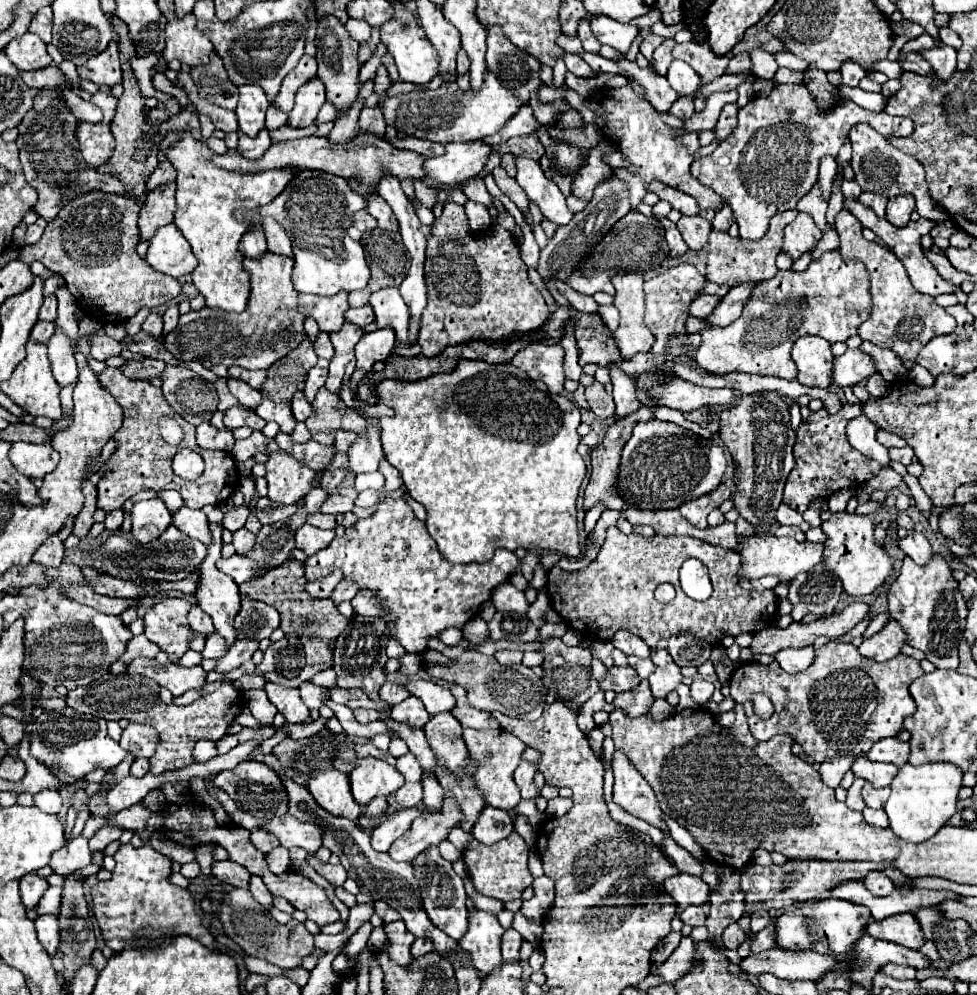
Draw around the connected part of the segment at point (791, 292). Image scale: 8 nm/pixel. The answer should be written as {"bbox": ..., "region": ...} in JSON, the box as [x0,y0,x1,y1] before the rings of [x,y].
{"bbox":[695,250,871,380],"region":[[[839,250],[825,252],[823,258],[813,260],[805,272],[779,270],[775,278],[757,284],[751,302],[747,302],[741,318],[731,322],[729,326],[709,326],[701,330],[701,344],[695,352],[695,362],[709,374],[729,374],[729,372],[745,372],[745,374],[761,374],[761,376],[779,376],[785,380],[793,380],[797,376],[795,362],[791,360],[791,346],[803,334],[815,334],[825,338],[829,344],[837,340],[847,340],[857,334],[857,326],[865,322],[871,306],[869,296],[869,274],[861,262],[845,262]]]}

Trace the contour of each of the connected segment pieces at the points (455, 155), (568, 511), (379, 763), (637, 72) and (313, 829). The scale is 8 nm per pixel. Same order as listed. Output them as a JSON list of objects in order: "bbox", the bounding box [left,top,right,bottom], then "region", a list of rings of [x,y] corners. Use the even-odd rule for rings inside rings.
[{"bbox":[423,142,491,184],"region":[[[451,142],[445,146],[447,152],[443,156],[427,158],[423,164],[425,178],[435,184],[457,184],[475,178],[491,152],[491,148],[483,142]]]},{"bbox":[377,358,585,564],"region":[[[463,358],[457,368],[449,374],[433,374],[429,378],[417,380],[417,382],[399,382],[399,380],[383,380],[377,386],[377,396],[383,404],[391,406],[395,410],[393,418],[381,420],[381,440],[383,440],[383,452],[385,458],[399,470],[403,484],[411,498],[421,502],[427,510],[427,530],[433,536],[433,540],[439,546],[439,552],[445,560],[453,564],[469,564],[469,562],[487,562],[493,558],[493,552],[497,548],[507,550],[551,550],[559,552],[563,556],[581,556],[579,550],[579,534],[577,534],[577,494],[579,486],[585,478],[585,460],[577,452],[577,444],[581,436],[577,434],[577,426],[581,424],[579,408],[575,402],[571,402],[567,396],[551,394],[541,382],[531,380],[523,370],[515,368],[513,364],[487,364],[487,362],[469,362]]]},{"bbox":[349,758,403,806],"region":[[[359,758],[357,768],[349,774],[353,798],[365,806],[377,794],[393,794],[403,784],[403,774],[383,758]]]},{"bbox":[615,56,679,112],"region":[[[623,56],[615,60],[619,68],[627,74],[629,80],[637,82],[645,90],[645,98],[655,106],[659,112],[669,112],[671,104],[679,98],[679,94],[669,86],[665,76],[653,74],[651,68],[639,68],[637,62],[629,62]]]},{"bbox":[261,814,323,854],"region":[[[283,814],[283,816],[271,818],[271,820],[263,820],[261,828],[265,832],[275,834],[285,848],[299,846],[299,848],[305,848],[309,854],[313,854],[321,848],[323,830],[313,822],[299,822],[291,814]]]}]

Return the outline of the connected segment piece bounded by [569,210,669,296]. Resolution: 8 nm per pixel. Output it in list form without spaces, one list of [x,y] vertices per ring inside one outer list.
[[[641,212],[625,214],[621,220],[613,224],[613,228],[605,234],[605,238],[595,246],[595,250],[579,264],[579,268],[569,276],[569,286],[581,294],[595,294],[595,290],[615,294],[611,278],[629,272],[645,274],[653,268],[661,266],[661,262],[669,256],[669,246],[665,242],[665,232],[655,218],[647,218]]]

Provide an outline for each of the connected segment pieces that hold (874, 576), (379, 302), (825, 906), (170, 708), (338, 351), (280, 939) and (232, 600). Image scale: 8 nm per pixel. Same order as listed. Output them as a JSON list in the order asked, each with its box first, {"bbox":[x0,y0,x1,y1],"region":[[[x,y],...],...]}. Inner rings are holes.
[{"bbox":[821,512,893,596],"region":[[[839,512],[839,514],[833,514],[827,522],[823,522],[821,530],[827,534],[827,540],[823,542],[825,546],[823,564],[827,570],[833,570],[833,574],[841,578],[843,590],[849,596],[871,594],[893,572],[891,558],[873,540],[873,522],[869,516]]]},{"bbox":[369,288,409,342],"region":[[[381,288],[377,290],[371,298],[369,304],[375,310],[375,320],[379,324],[379,328],[393,328],[397,340],[405,342],[409,336],[409,308],[403,302],[401,294],[397,288]]]},{"bbox":[777,898,871,958],"region":[[[825,898],[825,900],[809,900],[799,904],[799,908],[787,908],[781,916],[777,916],[777,944],[781,948],[797,950],[811,948],[823,954],[837,954],[845,958],[851,952],[851,946],[857,938],[863,936],[865,924],[871,920],[871,912],[867,906],[853,904],[849,900]]]},{"bbox":[67,674,241,774],"region":[[[119,674],[119,676],[105,676],[99,682],[93,682],[89,686],[79,686],[75,690],[67,692],[67,706],[81,712],[91,714],[95,718],[105,720],[133,720],[133,722],[145,722],[151,724],[159,732],[159,746],[155,756],[151,758],[151,772],[161,774],[171,768],[183,768],[193,762],[191,750],[197,740],[213,740],[225,736],[227,726],[233,722],[233,718],[241,712],[241,692],[225,684],[219,690],[201,696],[189,706],[177,706],[177,704],[165,704],[159,698],[159,686],[151,680],[143,680],[135,674]]]},{"bbox":[325,322,363,394],"region":[[[349,322],[343,324],[343,328],[339,332],[333,332],[329,338],[331,338],[331,344],[335,348],[335,356],[331,358],[331,364],[329,364],[329,378],[325,382],[327,390],[331,390],[333,394],[339,392],[341,388],[341,382],[343,382],[343,374],[345,374],[345,366],[355,358],[353,354],[353,348],[355,344],[363,338],[363,328],[357,328]]]},{"bbox":[219,888,315,968],"region":[[[233,888],[227,894],[221,906],[219,920],[223,922],[227,936],[233,938],[249,956],[265,958],[267,962],[281,968],[301,966],[303,958],[309,956],[311,950],[315,948],[313,934],[305,928],[305,924],[297,922],[295,918],[291,918],[287,924],[279,924],[275,918],[269,916],[267,910],[263,910],[261,904],[253,900],[253,896],[249,894],[249,888]]]},{"bbox":[195,524,241,644],"region":[[[211,524],[209,526],[209,530],[211,530],[211,536],[213,536],[213,542],[207,546],[207,556],[205,556],[205,560],[201,562],[201,566],[195,570],[195,574],[197,574],[197,592],[195,592],[195,596],[197,596],[197,602],[199,602],[199,606],[213,618],[213,626],[215,626],[215,630],[217,630],[217,634],[221,634],[225,640],[227,640],[227,644],[231,642],[235,642],[235,632],[233,632],[233,618],[235,618],[235,614],[239,612],[239,602],[241,602],[241,596],[239,596],[239,588],[237,588],[237,584],[233,582],[233,578],[229,578],[227,574],[223,574],[221,570],[217,570],[217,566],[215,566],[215,562],[221,558],[221,526],[219,524]]]}]

